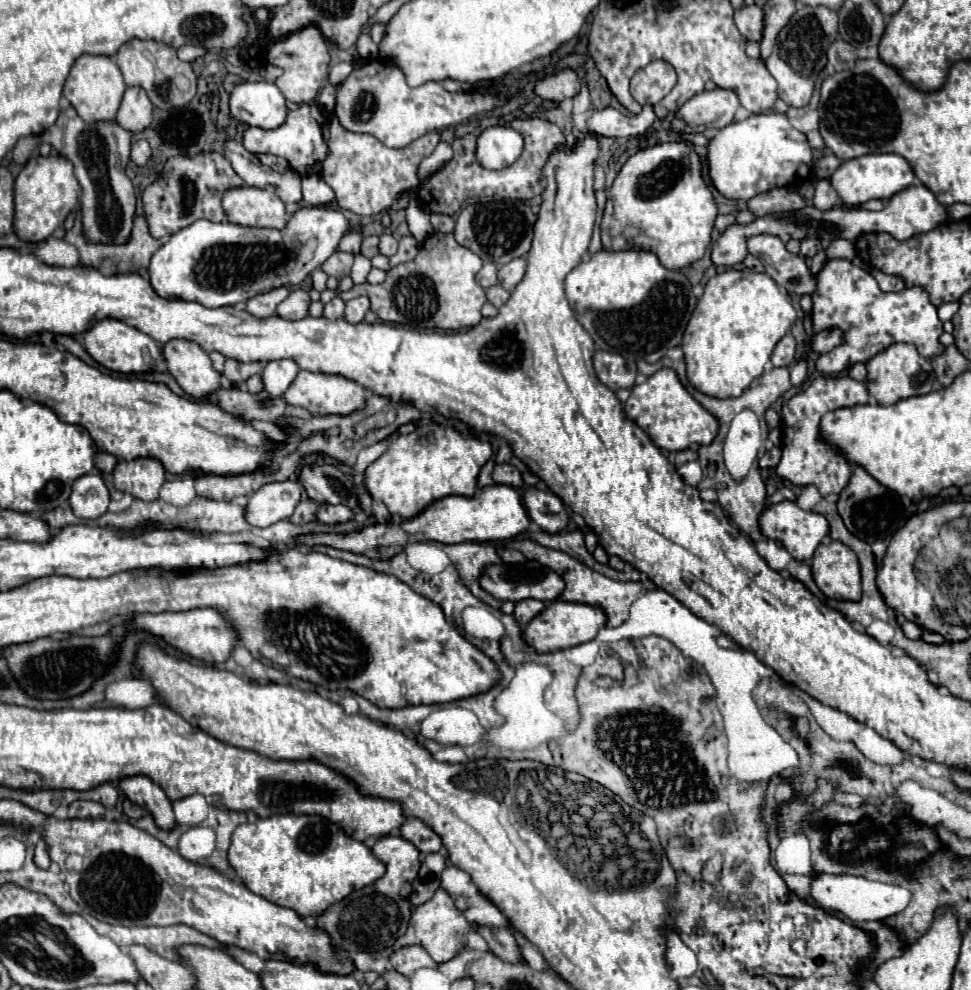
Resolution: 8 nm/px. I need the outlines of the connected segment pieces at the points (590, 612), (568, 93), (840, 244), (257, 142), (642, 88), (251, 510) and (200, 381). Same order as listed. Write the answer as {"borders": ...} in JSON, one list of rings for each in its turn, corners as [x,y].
{"borders":[[[[552,600],[544,608],[544,612],[540,612],[540,616],[536,616],[536,620],[532,620],[532,624],[526,624],[522,628],[522,638],[538,654],[546,654],[546,652],[556,652],[556,650],[566,650],[566,648],[592,640],[598,634],[598,630],[604,628],[604,622],[606,622],[606,614],[600,608],[594,608],[588,604]]],[[[562,68],[562,70],[546,76],[544,80],[538,80],[534,86],[536,96],[548,98],[554,102],[572,98],[578,94],[578,90],[580,90],[580,80],[578,80],[576,72],[570,68]]],[[[834,240],[830,242],[830,246],[826,248],[826,258],[834,260],[834,258],[844,258],[844,260],[852,260],[856,256],[854,246],[848,240]]],[[[300,104],[298,110],[288,112],[288,120],[276,130],[262,130],[262,128],[248,126],[242,134],[242,144],[246,150],[250,150],[254,154],[274,154],[274,156],[286,158],[290,168],[294,172],[298,172],[300,176],[304,174],[304,168],[308,172],[316,174],[316,172],[320,172],[320,164],[324,162],[324,158],[328,156],[328,146],[322,136],[322,128],[316,120],[322,120],[320,108],[314,104]]],[[[654,60],[648,66],[640,68],[630,80],[632,98],[638,104],[656,104],[660,102],[676,84],[674,68],[664,60]]],[[[294,480],[270,482],[248,498],[248,504],[244,506],[244,516],[248,524],[268,528],[280,520],[290,518],[298,502],[300,502],[298,482]]],[[[170,340],[162,346],[162,356],[168,372],[186,394],[202,398],[220,388],[220,374],[212,368],[208,354],[196,342]]]]}

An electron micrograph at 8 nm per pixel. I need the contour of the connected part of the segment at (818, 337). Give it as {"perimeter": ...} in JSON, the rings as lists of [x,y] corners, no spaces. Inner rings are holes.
{"perimeter":[[[824,330],[818,332],[810,338],[810,350],[816,354],[826,354],[830,352],[834,346],[838,346],[842,342],[842,332],[840,330]]]}

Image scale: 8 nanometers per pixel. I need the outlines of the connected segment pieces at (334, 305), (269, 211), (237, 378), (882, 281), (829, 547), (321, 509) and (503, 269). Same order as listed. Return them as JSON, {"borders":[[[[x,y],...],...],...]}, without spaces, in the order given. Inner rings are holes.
{"borders":[[[[332,298],[326,306],[324,306],[324,312],[322,312],[324,318],[328,320],[338,320],[344,316],[344,302],[340,298]]],[[[234,188],[222,198],[222,206],[228,214],[228,222],[238,226],[256,228],[286,228],[288,214],[286,204],[272,192],[260,188]]],[[[226,360],[224,362],[224,376],[234,384],[234,386],[240,386],[242,382],[246,382],[250,376],[254,374],[262,374],[264,370],[264,364],[262,362],[238,362],[238,360]]],[[[872,270],[870,272],[874,278],[876,278],[876,282],[878,282],[878,286],[884,290],[884,292],[900,292],[902,288],[904,288],[904,278],[902,276],[894,276],[894,274],[884,274],[884,272],[880,272],[880,270]]],[[[824,540],[812,556],[816,586],[834,600],[860,600],[860,566],[856,554],[838,540]]],[[[318,504],[318,508],[316,508],[316,520],[322,524],[342,524],[352,518],[354,518],[354,512],[342,504],[338,504],[338,506]]],[[[524,258],[512,260],[498,268],[498,280],[508,292],[512,292],[516,288],[516,284],[524,278],[524,272],[526,272],[526,260]]]]}

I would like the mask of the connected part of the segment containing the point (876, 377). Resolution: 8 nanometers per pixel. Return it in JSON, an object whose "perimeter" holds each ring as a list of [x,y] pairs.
{"perimeter":[[[896,342],[892,346],[888,346],[884,352],[876,354],[872,360],[866,362],[866,370],[868,370],[866,388],[868,388],[870,396],[874,396],[876,402],[882,406],[894,404],[898,400],[904,400],[910,396],[928,394],[928,392],[932,392],[932,386],[936,380],[932,364],[916,352],[914,344]]]}

